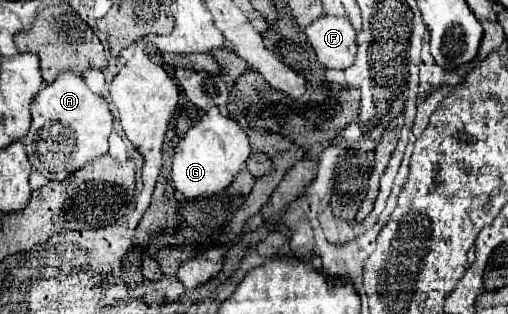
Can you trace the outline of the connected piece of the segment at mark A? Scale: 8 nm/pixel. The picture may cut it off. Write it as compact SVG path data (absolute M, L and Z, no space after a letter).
M62 71L52 83L38 91L30 109L32 127L24 137L24 147L32 169L40 171L46 179L62 181L68 177L68 173L74 173L108 151L112 113L108 103L90 91L82 75L74 71Z

